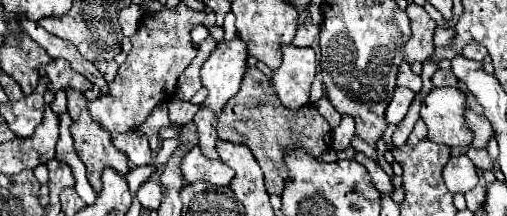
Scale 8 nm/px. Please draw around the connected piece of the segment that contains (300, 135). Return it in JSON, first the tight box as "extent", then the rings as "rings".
{"extent":[217,66,331,196],"rings":[[[251,66],[247,70],[237,96],[223,106],[217,122],[217,134],[221,140],[249,146],[265,174],[267,192],[277,196],[281,196],[281,190],[285,190],[285,154],[289,154],[289,150],[301,146],[301,150],[309,150],[309,154],[317,158],[331,148],[331,128],[327,120],[313,106],[303,106],[301,110],[289,110],[281,106],[277,94],[257,66]]]}

